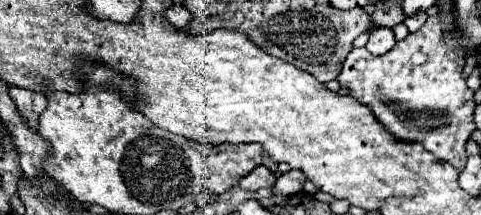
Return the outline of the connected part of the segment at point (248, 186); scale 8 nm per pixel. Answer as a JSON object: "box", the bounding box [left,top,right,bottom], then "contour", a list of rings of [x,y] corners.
{"box":[236,165,276,191],"contour":[[[258,165],[252,173],[248,173],[246,177],[242,177],[236,185],[238,185],[240,189],[246,189],[246,191],[258,191],[258,189],[262,189],[262,187],[270,187],[274,181],[276,181],[274,173],[272,173],[268,167]]]}

